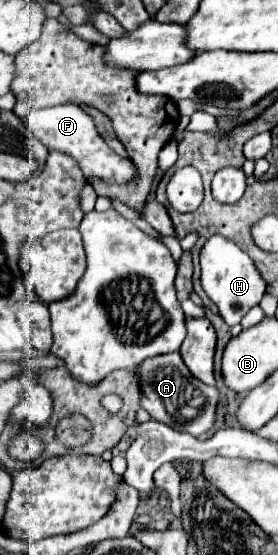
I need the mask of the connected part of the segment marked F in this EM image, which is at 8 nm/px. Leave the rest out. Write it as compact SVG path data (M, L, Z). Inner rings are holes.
M63 103L63 105L55 105L55 107L37 109L29 117L29 125L31 125L35 137L39 137L49 149L57 149L61 153L75 157L79 161L79 167L83 169L85 177L99 177L105 183L125 185L131 179L135 179L135 175L137 175L135 167L129 159L119 157L113 149L109 149L109 145L103 141L103 137L95 129L93 119L79 105Z

